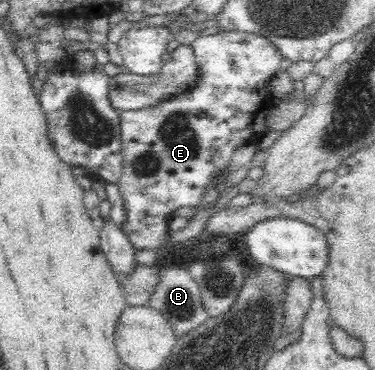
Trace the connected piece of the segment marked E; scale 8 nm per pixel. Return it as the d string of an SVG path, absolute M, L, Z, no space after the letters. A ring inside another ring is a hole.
M223 31L216 35L207 35L207 37L197 36L191 40L191 46L193 48L193 57L196 57L197 68L199 68L199 79L193 88L190 88L185 94L163 101L161 104L143 107L143 109L133 109L133 112L119 113L123 161L121 177L116 184L123 198L126 213L126 220L121 224L121 230L133 244L133 247L139 251L159 251L161 247L165 247L169 243L170 228L168 219L175 214L176 209L179 209L179 207L199 205L205 188L211 186L211 181L213 181L217 172L227 167L233 152L244 143L255 143L267 131L265 118L269 108L275 104L273 95L270 92L270 82L279 71L280 63L284 57L278 53L272 43L267 41L266 37L257 36L253 33Z

